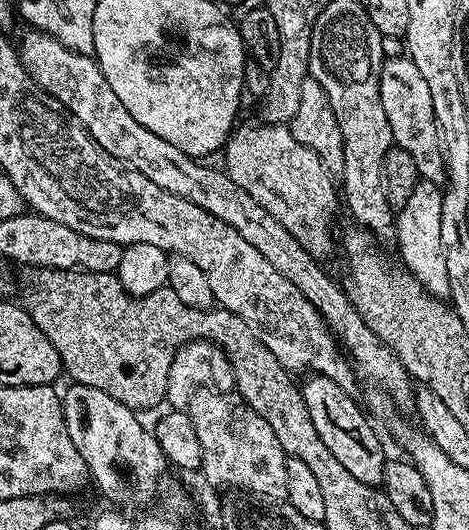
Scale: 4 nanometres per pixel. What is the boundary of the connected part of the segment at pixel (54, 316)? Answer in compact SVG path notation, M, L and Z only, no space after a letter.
M47 266L32 269L30 273L31 283L23 290L21 305L26 310L27 315L33 320L33 324L37 324L37 328L41 328L41 332L45 332L45 336L49 336L49 344L53 344L53 348L57 348L57 356L61 356L61 364L66 377L71 377L70 381L72 383L80 382L86 386L101 388L101 392L109 392L109 396L113 396L113 400L121 400L121 404L125 404L136 412L144 412L143 410L151 410L154 406L164 405L166 374L169 372L169 366L173 363L173 358L177 355L178 350L187 342L210 339L224 353L231 350L231 312L222 308L212 308L210 310L189 308L189 304L181 304L181 299L177 297L177 292L173 292L168 285L157 288L157 292L149 292L149 296L144 298L134 298L129 292L123 290L123 285L120 284L115 274L94 274L88 270L51 270Z

